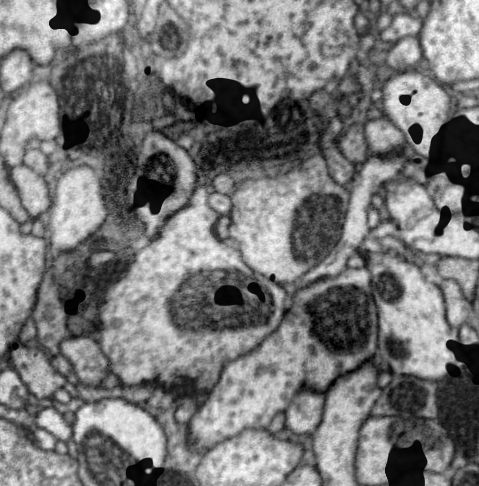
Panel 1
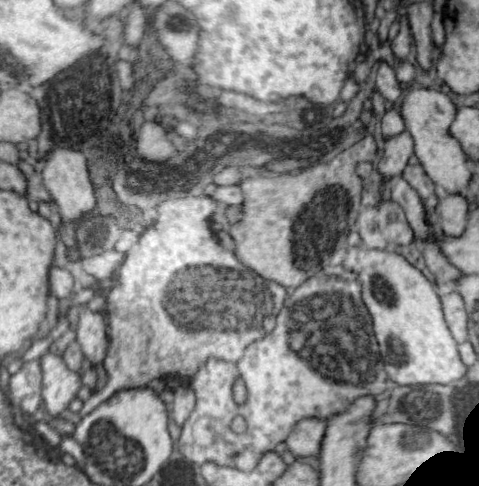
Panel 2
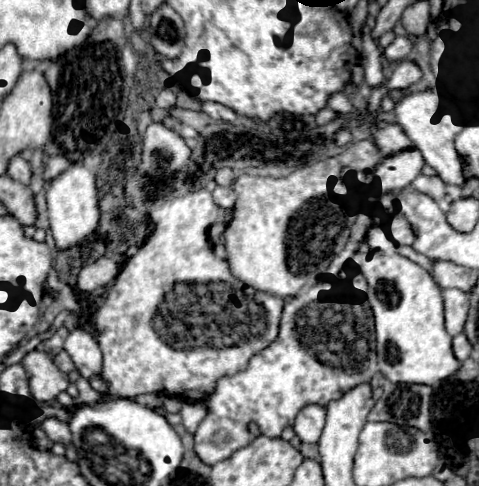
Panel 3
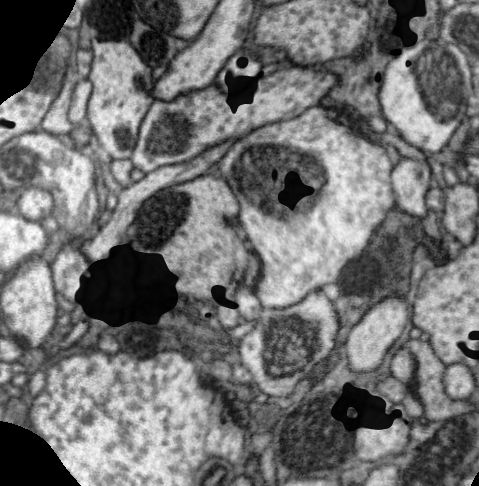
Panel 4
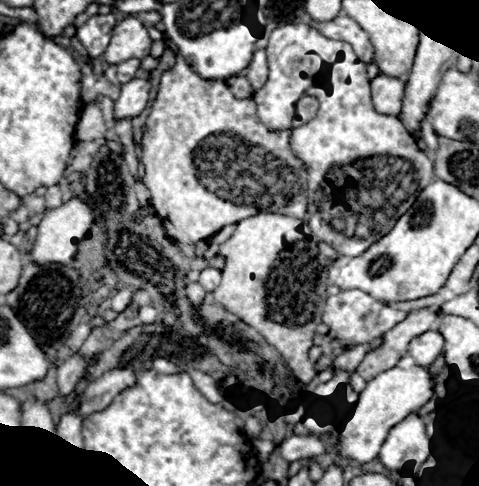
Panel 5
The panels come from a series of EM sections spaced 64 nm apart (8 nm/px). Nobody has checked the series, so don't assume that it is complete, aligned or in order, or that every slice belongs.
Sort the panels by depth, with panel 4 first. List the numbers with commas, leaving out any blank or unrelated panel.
4, 1, 3, 2, 5

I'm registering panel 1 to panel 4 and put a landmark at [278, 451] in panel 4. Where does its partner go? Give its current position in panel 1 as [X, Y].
[120, 70]

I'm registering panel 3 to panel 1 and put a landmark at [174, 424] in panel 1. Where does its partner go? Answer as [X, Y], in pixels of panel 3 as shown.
[186, 430]

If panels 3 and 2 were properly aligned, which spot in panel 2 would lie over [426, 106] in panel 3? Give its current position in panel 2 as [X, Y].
[422, 100]

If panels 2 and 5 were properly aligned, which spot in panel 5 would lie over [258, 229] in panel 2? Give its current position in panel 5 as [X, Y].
[248, 256]

